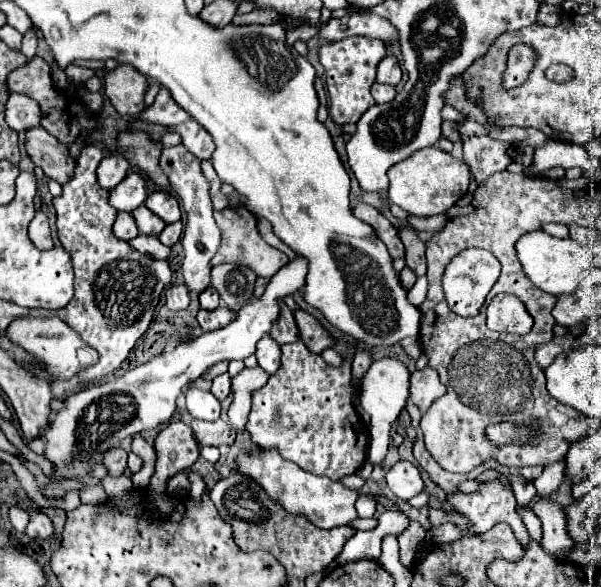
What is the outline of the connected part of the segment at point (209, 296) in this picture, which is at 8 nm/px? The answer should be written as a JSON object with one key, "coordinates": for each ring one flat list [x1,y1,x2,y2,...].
{"coordinates":[[207,287,207,289,199,295,199,301,201,301,201,309,213,311,213,309,219,307,219,293,217,293,213,287]]}

